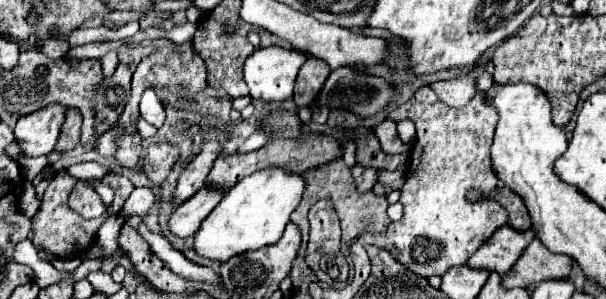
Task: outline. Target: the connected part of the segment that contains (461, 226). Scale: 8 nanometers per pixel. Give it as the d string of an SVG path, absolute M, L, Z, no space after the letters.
M422 87L408 103L386 115L396 117L396 121L410 119L416 125L410 169L400 197L404 217L398 223L390 223L386 231L364 233L362 237L366 243L390 251L396 261L420 277L444 275L450 267L464 265L498 227L506 225L506 209L502 205L494 201L470 205L466 201L468 189L490 193L498 183L490 161L498 111L486 99L486 93L478 91L468 105L454 109L444 105L430 87Z

